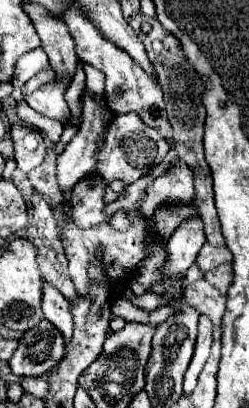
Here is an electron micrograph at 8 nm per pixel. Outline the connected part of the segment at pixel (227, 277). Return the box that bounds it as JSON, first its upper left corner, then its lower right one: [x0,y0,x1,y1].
[205,263,233,295]

